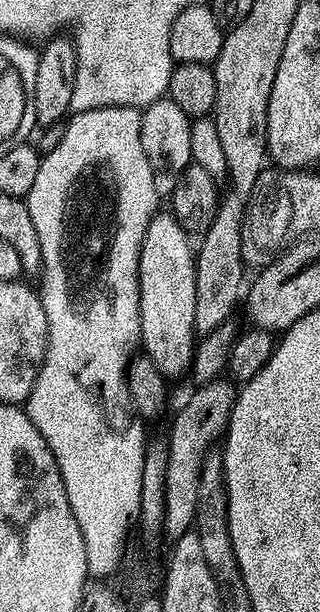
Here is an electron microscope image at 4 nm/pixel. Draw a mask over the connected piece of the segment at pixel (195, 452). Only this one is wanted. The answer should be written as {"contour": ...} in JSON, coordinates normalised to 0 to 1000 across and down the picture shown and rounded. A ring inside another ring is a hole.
{"contour":[[[681,618],[638,632],[613,632],[575,667],[538,685],[538,699],[519,704],[528,727],[528,765],[516,783],[516,848],[509,866],[547,877],[578,874],[609,856],[619,825],[619,779],[650,739],[713,703],[713,683],[738,658],[741,634],[722,624]]]}

